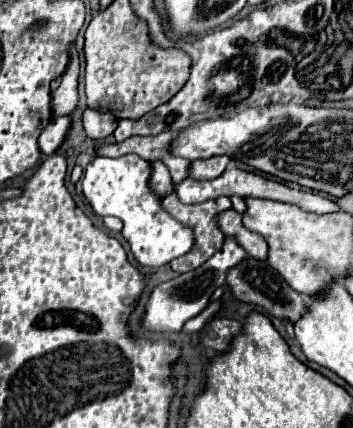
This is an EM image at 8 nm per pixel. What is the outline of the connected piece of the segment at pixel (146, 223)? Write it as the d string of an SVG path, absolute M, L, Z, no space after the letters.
M127 154L121 158L97 156L91 164L87 164L83 172L83 194L97 214L117 216L123 220L122 236L141 266L161 268L163 264L191 250L193 232L191 228L173 220L167 212L161 212L161 198L149 190L147 178L149 162L139 158L137 154Z

